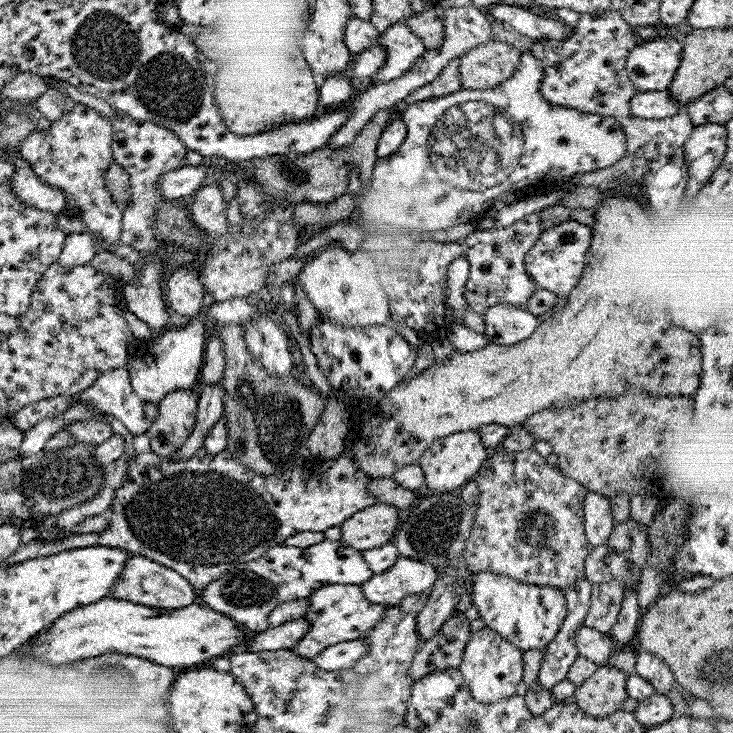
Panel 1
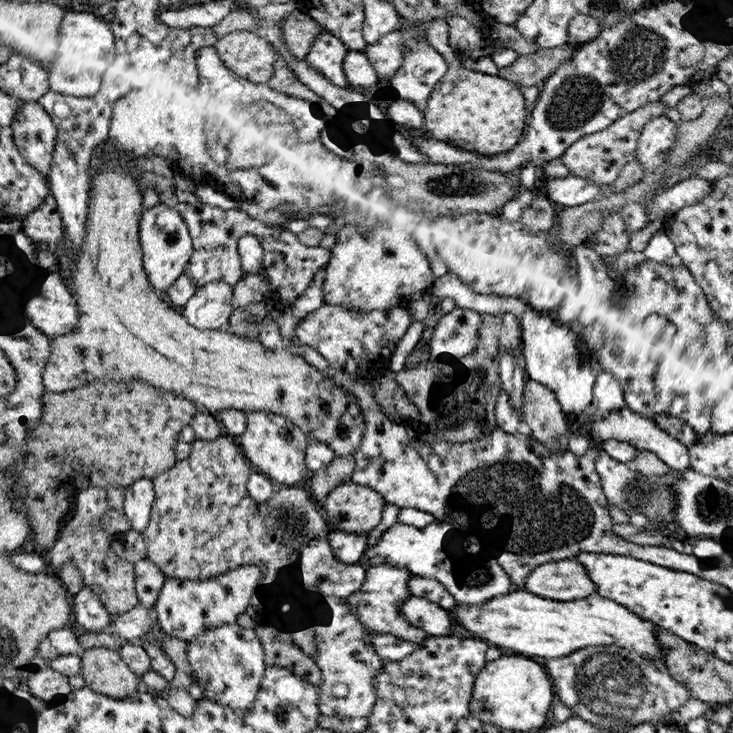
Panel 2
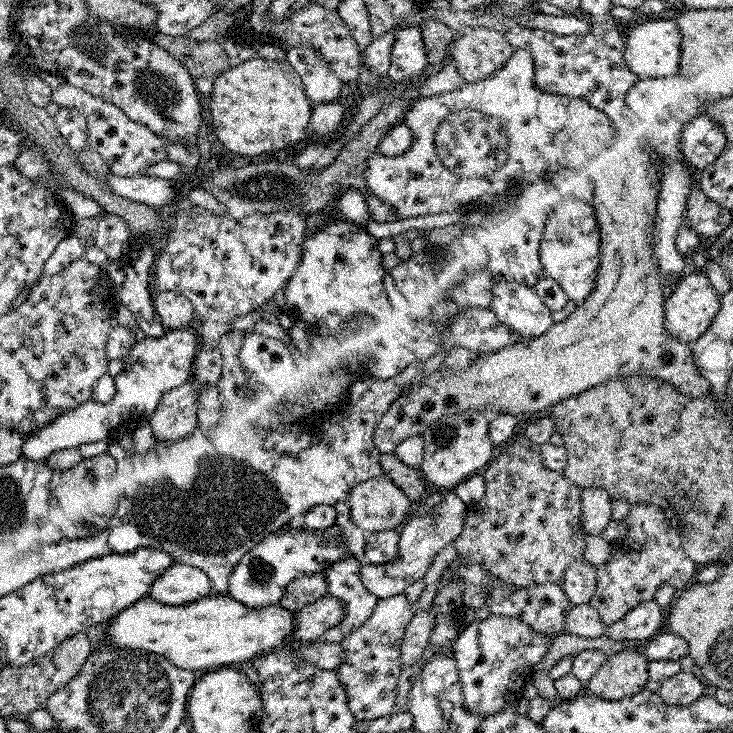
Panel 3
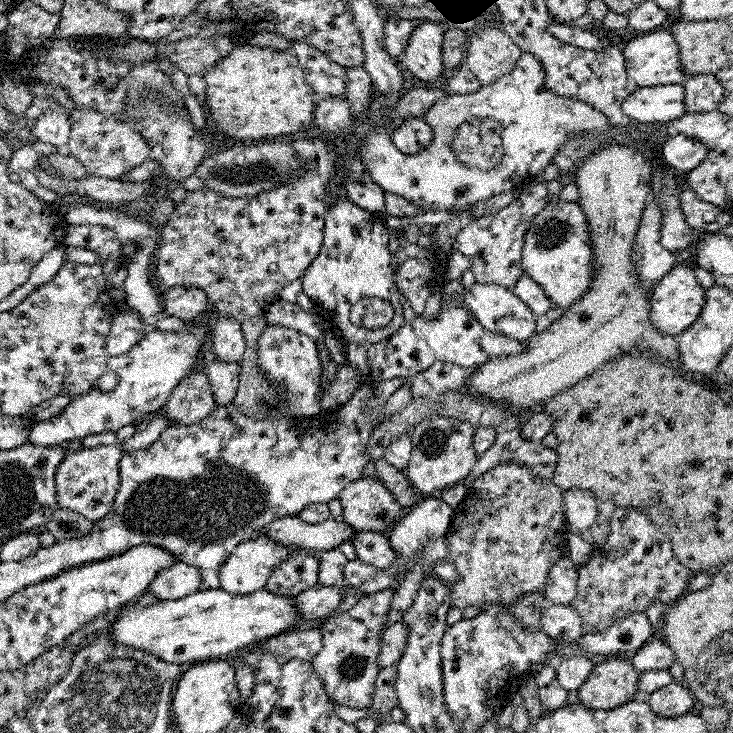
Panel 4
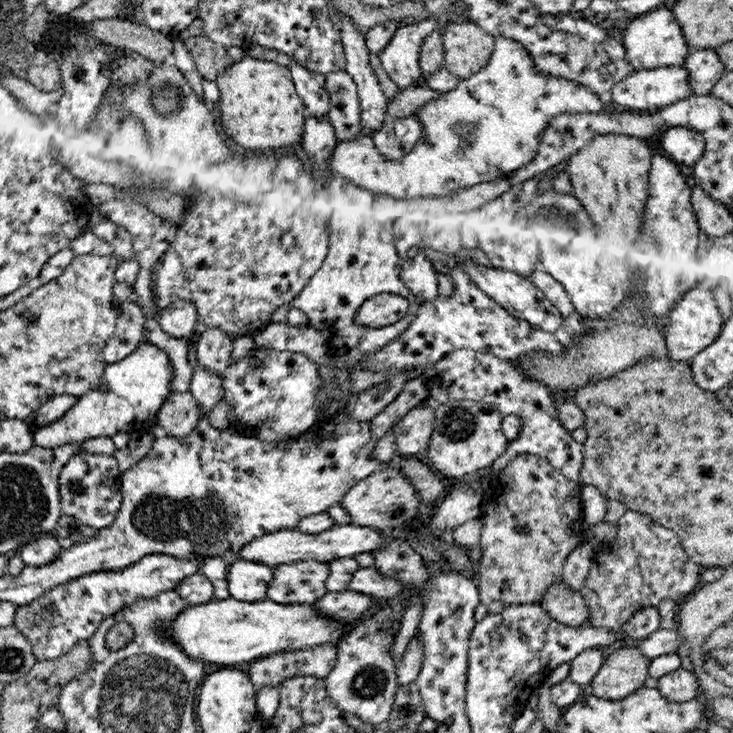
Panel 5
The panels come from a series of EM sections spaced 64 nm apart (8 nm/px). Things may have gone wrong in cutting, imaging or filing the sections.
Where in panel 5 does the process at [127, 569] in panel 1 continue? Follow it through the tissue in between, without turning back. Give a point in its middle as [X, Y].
[197, 589]

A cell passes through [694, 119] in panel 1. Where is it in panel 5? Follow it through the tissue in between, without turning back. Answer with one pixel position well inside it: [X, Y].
[704, 68]

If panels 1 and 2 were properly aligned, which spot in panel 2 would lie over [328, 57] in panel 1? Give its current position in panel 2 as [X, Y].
[412, 77]

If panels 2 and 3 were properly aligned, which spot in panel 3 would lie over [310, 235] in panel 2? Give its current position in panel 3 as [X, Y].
[402, 253]

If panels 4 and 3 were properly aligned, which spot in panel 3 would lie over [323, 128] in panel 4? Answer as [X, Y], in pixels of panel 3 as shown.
[315, 143]

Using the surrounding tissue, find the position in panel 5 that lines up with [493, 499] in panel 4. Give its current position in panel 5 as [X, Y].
[522, 485]

